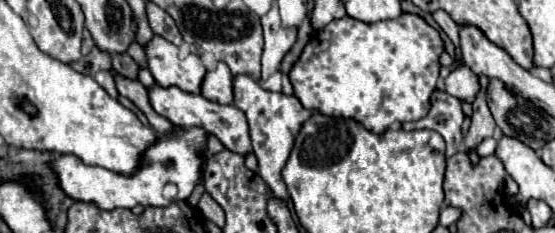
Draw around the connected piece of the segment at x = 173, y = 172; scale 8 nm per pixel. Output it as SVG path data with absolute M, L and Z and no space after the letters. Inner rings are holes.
M202 128L176 130L172 136L160 136L158 142L144 154L144 168L140 168L136 176L120 176L100 166L86 166L76 156L60 156L54 162L54 168L60 174L62 190L80 202L94 202L104 210L134 208L136 204L162 208L170 206L174 200L186 200L194 190L194 186L200 182L202 158L198 156L198 152L206 150L204 142L206 142L206 132ZM168 184L174 184L178 188L172 200L164 196L164 188Z

